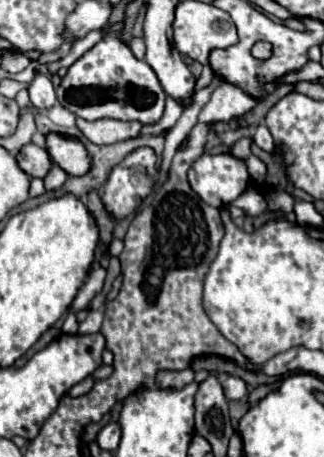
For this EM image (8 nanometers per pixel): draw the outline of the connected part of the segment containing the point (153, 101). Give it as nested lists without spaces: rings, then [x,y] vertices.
[[[103,37],[69,67],[69,73],[57,87],[57,101],[87,121],[119,119],[155,125],[163,117],[165,99],[167,95],[153,69],[145,61],[135,59],[129,45],[117,37]]]

